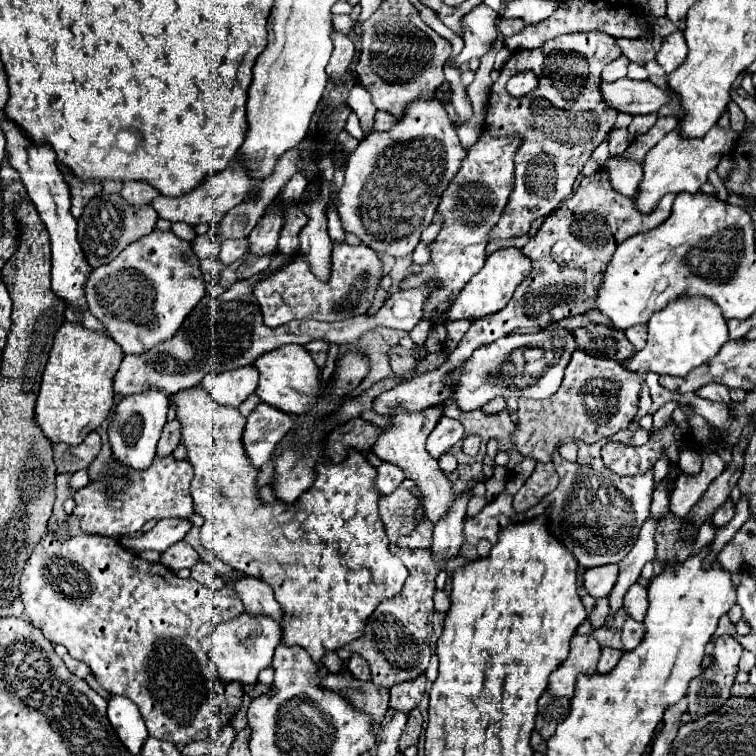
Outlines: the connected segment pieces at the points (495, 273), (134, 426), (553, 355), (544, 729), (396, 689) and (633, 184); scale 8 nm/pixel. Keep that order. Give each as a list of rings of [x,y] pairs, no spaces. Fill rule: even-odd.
[[[501,248],[487,256],[485,266],[481,272],[477,272],[465,288],[459,292],[459,296],[453,302],[453,308],[449,310],[449,320],[461,320],[461,318],[481,318],[487,314],[495,314],[511,300],[515,288],[531,274],[531,258],[523,254],[521,248]]]
[[[151,388],[141,394],[125,396],[117,404],[115,414],[109,422],[109,442],[111,442],[113,454],[117,454],[117,458],[121,458],[121,462],[129,464],[131,468],[137,468],[137,470],[147,468],[147,464],[153,462],[155,458],[157,442],[167,422],[167,412],[169,412],[169,394],[165,390]]]
[[[549,326],[535,334],[509,334],[493,344],[481,346],[469,358],[469,364],[453,376],[455,402],[461,410],[483,408],[495,396],[503,398],[549,398],[561,386],[571,354],[577,350],[573,330]]]
[[[545,690],[543,696],[539,698],[539,712],[537,712],[535,730],[545,740],[549,740],[555,734],[557,724],[569,716],[569,708],[571,708],[571,700],[569,698],[555,696],[549,690]]]
[[[423,674],[413,678],[413,680],[395,684],[391,688],[391,708],[403,710],[403,712],[409,712],[411,708],[415,708],[423,698],[425,684],[427,684],[427,680],[425,680]]]
[[[609,156],[609,160],[603,164],[609,168],[611,184],[617,192],[623,196],[635,198],[639,194],[639,184],[643,180],[643,166],[633,162],[623,162],[621,156]]]

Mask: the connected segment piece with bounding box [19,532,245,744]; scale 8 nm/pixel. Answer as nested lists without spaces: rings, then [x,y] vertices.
[[[49,532],[49,534],[45,534],[41,538],[41,542],[35,546],[33,554],[25,562],[23,576],[21,576],[21,582],[19,582],[19,598],[21,598],[23,606],[25,606],[25,614],[29,616],[31,624],[35,628],[39,628],[49,642],[63,644],[73,658],[85,662],[91,668],[91,672],[95,674],[97,682],[109,694],[127,696],[129,700],[133,700],[139,706],[141,716],[143,716],[143,720],[147,724],[147,730],[155,738],[169,740],[173,744],[187,744],[189,740],[207,738],[213,732],[221,730],[233,718],[233,714],[241,706],[241,696],[243,696],[241,684],[221,684],[221,678],[217,676],[217,668],[213,668],[213,662],[209,660],[209,634],[211,634],[211,624],[221,624],[221,622],[235,620],[235,618],[239,618],[245,612],[239,594],[233,592],[233,588],[229,584],[223,586],[221,590],[209,590],[205,584],[199,584],[193,578],[183,580],[177,574],[173,574],[169,568],[165,568],[163,564],[151,564],[151,562],[141,560],[135,552],[131,552],[125,546],[121,546],[119,540],[115,540],[115,538],[81,534],[81,536],[69,536],[67,540],[59,540],[55,536],[55,532]]]

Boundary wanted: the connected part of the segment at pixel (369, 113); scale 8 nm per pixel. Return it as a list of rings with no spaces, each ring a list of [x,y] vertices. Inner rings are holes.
[[[355,84],[349,98],[347,98],[347,106],[357,114],[359,124],[365,132],[369,132],[373,128],[373,116],[375,116],[375,108],[371,104],[371,96],[369,92],[365,92],[365,88],[361,88],[361,84]]]

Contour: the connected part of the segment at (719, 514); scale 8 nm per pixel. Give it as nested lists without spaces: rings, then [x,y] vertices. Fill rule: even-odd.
[[[727,498],[727,500],[719,506],[719,510],[715,510],[715,514],[713,514],[713,524],[715,524],[717,528],[721,528],[721,526],[725,526],[725,524],[733,518],[733,514],[735,514],[735,502],[733,502],[731,498]]]

